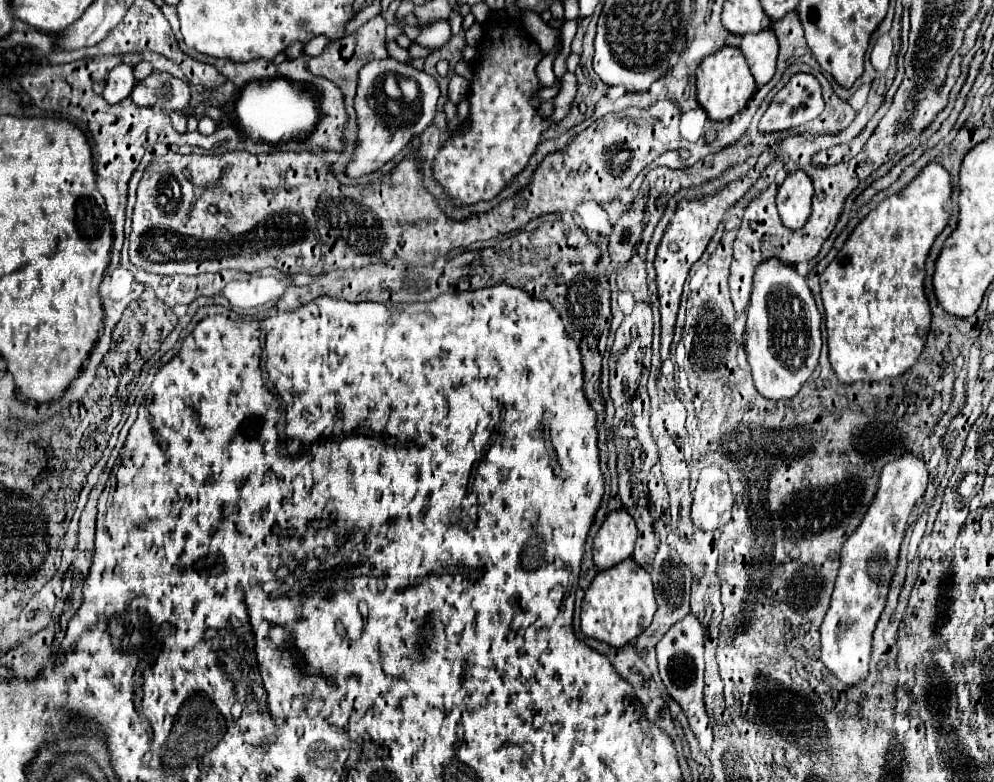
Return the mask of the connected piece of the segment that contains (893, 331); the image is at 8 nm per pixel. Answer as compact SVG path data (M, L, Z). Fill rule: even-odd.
M927 164L901 192L887 196L849 234L839 254L821 274L821 298L829 334L829 362L843 384L881 382L905 374L919 358L931 322L923 292L925 258L937 234L947 226L945 204L951 196L951 178L941 164Z

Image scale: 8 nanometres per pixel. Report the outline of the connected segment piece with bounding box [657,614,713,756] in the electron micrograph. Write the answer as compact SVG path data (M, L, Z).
M689 614L681 622L677 622L657 644L657 662L659 676L667 688L667 694L681 706L685 712L691 730L699 740L699 750L707 756L713 744L713 732L709 726L709 716L703 704L703 632L699 620Z

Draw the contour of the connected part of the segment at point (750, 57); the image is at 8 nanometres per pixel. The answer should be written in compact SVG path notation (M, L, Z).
M761 30L757 34L745 34L741 42L741 52L749 62L751 74L759 86L767 84L775 74L777 60L777 38L771 30Z

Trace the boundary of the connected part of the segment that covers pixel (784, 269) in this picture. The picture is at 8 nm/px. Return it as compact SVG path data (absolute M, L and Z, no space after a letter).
M777 258L761 262L753 276L745 326L747 364L751 366L751 376L761 396L771 400L787 400L801 390L819 362L819 324L821 316L805 278L797 274L793 266L787 266Z

